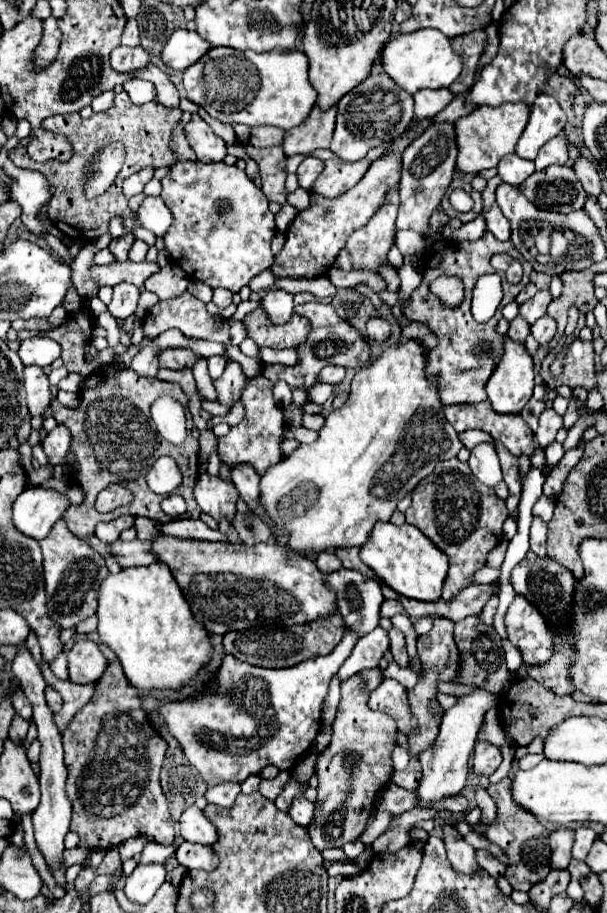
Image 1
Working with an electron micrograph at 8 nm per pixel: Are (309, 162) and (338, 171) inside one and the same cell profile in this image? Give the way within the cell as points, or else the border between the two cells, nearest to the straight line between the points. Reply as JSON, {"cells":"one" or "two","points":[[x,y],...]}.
{"cells":"two","points":[[310,192],[311,188],[315,185],[317,178],[319,178],[319,176],[323,173],[324,167],[326,166],[326,162]]}

